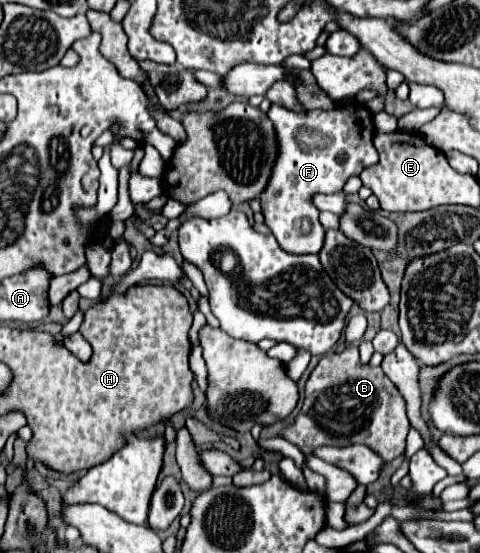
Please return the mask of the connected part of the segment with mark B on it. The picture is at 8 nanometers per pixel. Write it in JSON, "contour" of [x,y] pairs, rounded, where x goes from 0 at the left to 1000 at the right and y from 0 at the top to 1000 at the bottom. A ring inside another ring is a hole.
{"contour":[[[729,626],[713,640],[675,644],[650,669],[638,691],[633,731],[617,759],[583,781],[583,792],[621,807],[633,828],[650,825],[667,807],[763,803],[813,835],[842,821],[850,778],[854,759],[846,752],[846,727],[821,691],[804,684],[796,665],[754,658],[746,633]]]}

